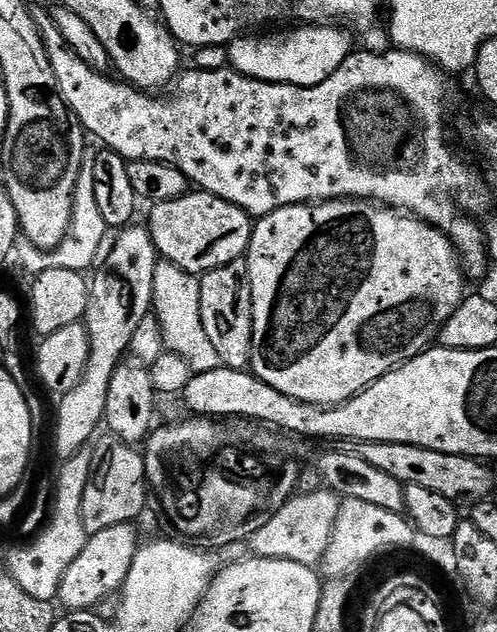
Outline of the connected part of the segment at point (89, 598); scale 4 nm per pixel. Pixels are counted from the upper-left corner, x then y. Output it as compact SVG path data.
M133 523L117 524L116 527L92 533L77 559L69 565L69 570L62 576L61 587L58 589L58 602L68 612L86 612L93 609L107 597L122 588L129 575L141 538Z

